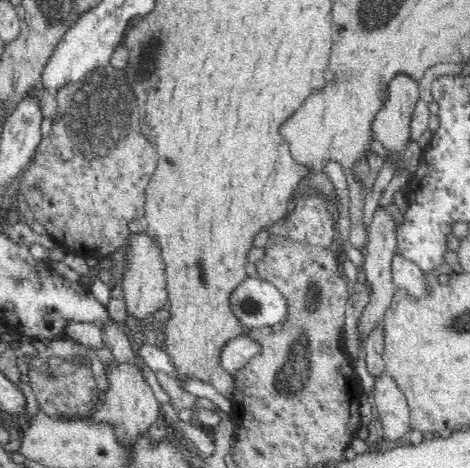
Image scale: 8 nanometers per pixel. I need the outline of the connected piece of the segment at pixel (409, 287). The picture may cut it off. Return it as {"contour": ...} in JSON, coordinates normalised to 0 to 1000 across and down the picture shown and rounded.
{"contour":[[[851,541],[834,547],[832,588],[843,618],[864,622],[872,635],[904,635],[913,622],[902,579]]]}

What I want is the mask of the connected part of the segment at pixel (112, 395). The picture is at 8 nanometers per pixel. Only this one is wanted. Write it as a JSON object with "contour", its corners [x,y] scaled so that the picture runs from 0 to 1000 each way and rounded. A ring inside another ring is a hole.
{"contour":[[[243,771],[238,782],[226,782],[223,791],[230,831],[217,835],[217,859],[185,891],[204,904],[234,904],[249,927],[253,949],[281,962],[281,953],[294,944],[294,936],[302,927],[315,925],[317,910],[336,895],[343,863],[289,776]]]}

